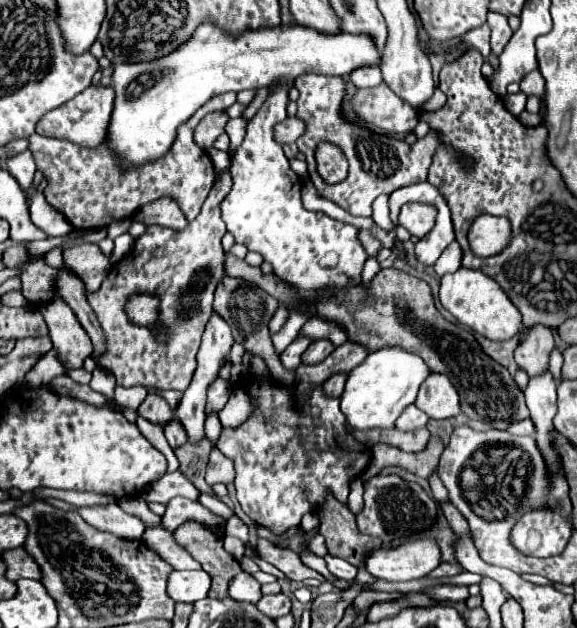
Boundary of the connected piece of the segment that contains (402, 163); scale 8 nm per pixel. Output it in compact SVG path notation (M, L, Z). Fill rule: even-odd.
M307 74L294 81L299 90L298 116L306 122L306 132L296 140L296 146L306 156L308 174L314 182L320 196L332 200L352 216L370 216L372 202L380 194L390 194L400 186L410 186L427 180L432 156L440 148L440 136L436 130L430 130L424 138L418 138L414 146L408 146L402 140L376 136L362 126L348 124L340 118L340 102L344 96L344 80L338 76ZM320 142L332 142L342 148L344 156L350 162L348 178L340 184L326 184L316 170L316 148Z

